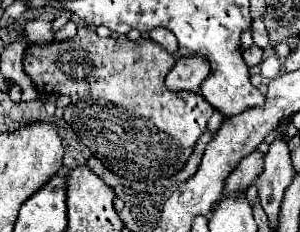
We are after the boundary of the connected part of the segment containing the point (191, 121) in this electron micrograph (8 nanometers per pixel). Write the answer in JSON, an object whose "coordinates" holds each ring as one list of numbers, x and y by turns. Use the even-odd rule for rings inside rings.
{"coordinates":[[79,26,77,36,71,38,71,40,51,42,51,44,33,44,33,46,29,46,29,48,25,50,23,66,25,66,27,76,35,82,35,88,37,88,39,92,47,92,47,94,67,94,67,96,71,98,71,102,69,102,67,108,65,108,63,120,73,128,73,132,75,132,75,134,79,136,79,140,85,144,85,152,81,154,79,164,85,164,87,168,91,168,97,176,103,178,103,182,107,182,107,184,113,188,115,196,119,196,119,198,125,202,123,214,127,212,127,208,143,206,143,204,139,204,139,202,145,202,145,198,151,200,151,198,163,196,163,194,161,194,161,192,163,192,163,190,161,190,163,184,159,184,159,182,165,180,165,178,169,178,169,176,173,176,177,170,183,168,183,164,187,162,187,158,189,158,191,152,193,152,193,146,195,146,197,138,205,132,207,120,209,120,211,114,213,114,213,106,211,106,200,93,189,91,171,92,171,90,167,90,167,86,165,86,165,76,167,76,167,72,173,68,173,64,175,64,175,58,173,58,161,44,153,42,151,38,139,38,139,40,135,40,135,42,121,40,121,38,99,38,99,36,95,34,95,30,93,30,93,28,87,28,87,26]]}

